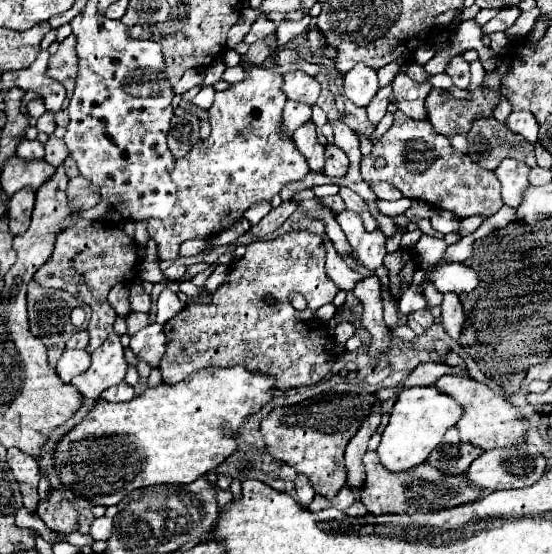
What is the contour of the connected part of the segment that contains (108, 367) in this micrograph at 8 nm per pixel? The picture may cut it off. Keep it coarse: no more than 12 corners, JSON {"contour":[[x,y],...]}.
{"contour":[[113,332],[91,354],[87,372],[71,384],[97,400],[121,384],[127,370],[123,344]]}

